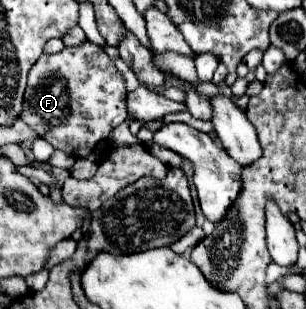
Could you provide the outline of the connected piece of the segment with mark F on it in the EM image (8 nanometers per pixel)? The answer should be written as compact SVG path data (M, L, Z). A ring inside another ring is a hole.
M85 41L79 47L65 47L55 55L43 53L37 59L29 69L21 119L55 149L83 159L127 119L125 97L123 73L99 45Z

